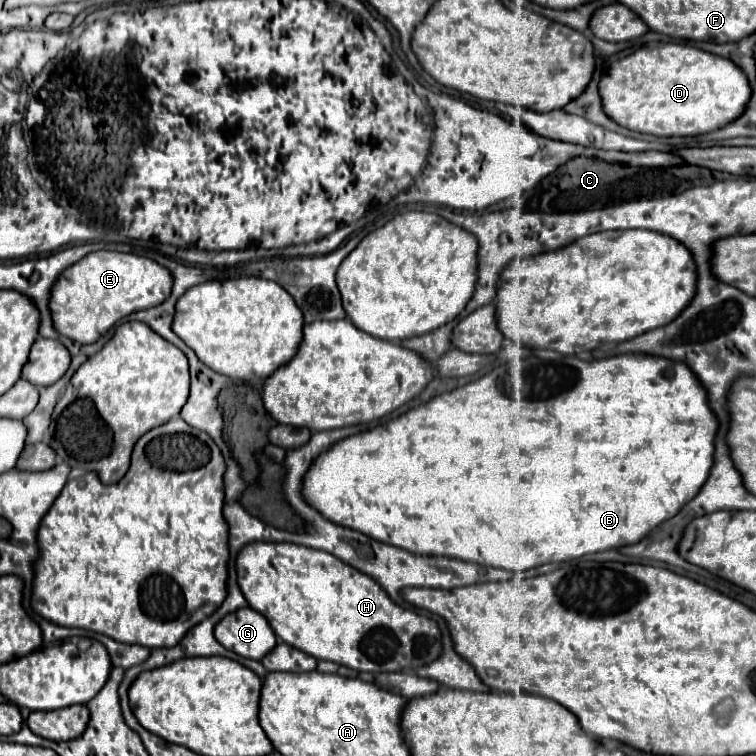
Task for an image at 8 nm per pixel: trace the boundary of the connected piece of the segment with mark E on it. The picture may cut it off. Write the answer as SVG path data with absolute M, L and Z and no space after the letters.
M91 251L71 265L71 269L65 269L59 281L55 281L55 289L51 289L49 311L53 329L77 343L95 343L119 319L165 301L171 295L171 283L171 273L147 257L119 251Z

